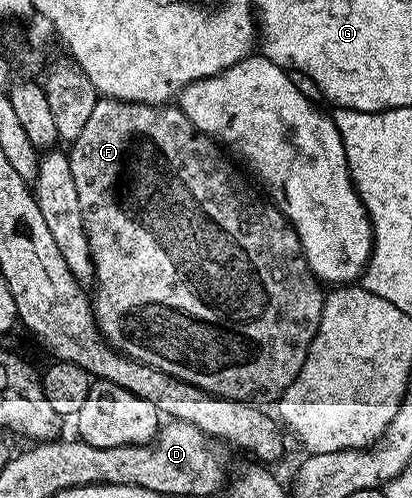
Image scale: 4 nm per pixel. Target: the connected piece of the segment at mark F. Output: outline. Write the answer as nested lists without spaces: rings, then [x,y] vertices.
[[[105,97],[96,101],[93,116],[89,116],[89,124],[85,124],[81,136],[77,136],[77,140],[69,146],[73,184],[77,184],[81,220],[85,224],[91,258],[95,261],[95,278],[99,282],[99,295],[93,298],[95,321],[99,324],[99,333],[112,348],[141,364],[149,364],[218,398],[250,404],[275,404],[285,388],[297,380],[297,372],[301,372],[305,364],[305,356],[321,324],[325,290],[309,268],[301,240],[287,217],[266,197],[258,198],[249,187],[243,186],[242,176],[223,159],[222,153],[224,151],[212,139],[202,134],[184,116],[178,105],[150,106]]]

